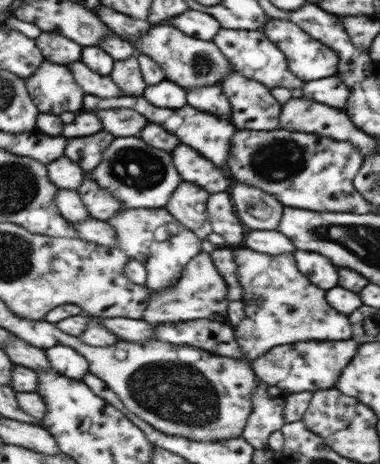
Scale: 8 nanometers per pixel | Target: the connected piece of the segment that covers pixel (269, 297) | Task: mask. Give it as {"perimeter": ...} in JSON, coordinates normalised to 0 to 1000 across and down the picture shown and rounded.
{"perimeter":[[[626,530],[618,539],[618,565],[624,597],[639,621],[634,647],[642,653],[642,683],[613,707],[642,774],[666,780],[718,748],[784,735],[908,735],[926,726],[918,688],[866,662],[866,653],[855,649],[855,627],[829,619],[824,608],[784,582],[776,554],[766,545],[708,550]]]}

